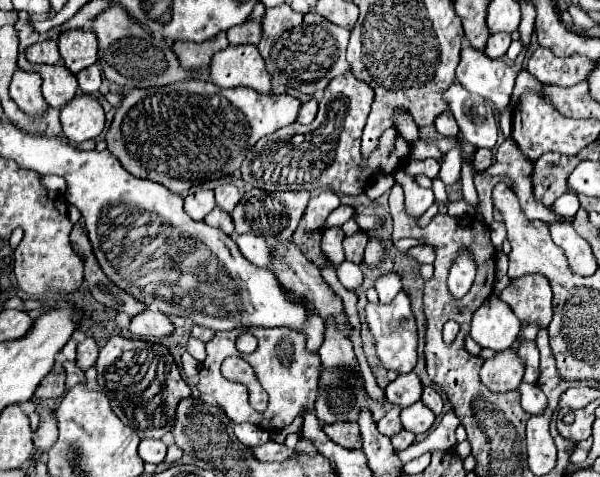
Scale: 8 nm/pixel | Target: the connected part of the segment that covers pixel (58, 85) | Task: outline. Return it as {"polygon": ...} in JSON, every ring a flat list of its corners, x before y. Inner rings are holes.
{"polygon":[[19,53,17,67,35,69,35,71,41,73,43,97,47,101,47,105,51,105,55,109,63,109,77,93,75,75,69,73,69,69,65,69,63,65,55,65,55,67,53,65,27,65,27,59,23,57,23,53],[21,61,25,65,21,65]]}

